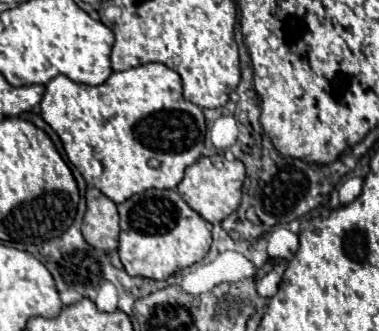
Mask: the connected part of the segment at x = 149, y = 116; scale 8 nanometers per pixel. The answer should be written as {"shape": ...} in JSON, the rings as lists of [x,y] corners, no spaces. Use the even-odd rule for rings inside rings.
{"shape":[[[160,63],[112,73],[106,83],[96,87],[58,75],[46,85],[46,93],[40,101],[40,115],[58,133],[70,163],[82,173],[84,181],[100,189],[114,203],[124,203],[146,189],[176,189],[184,169],[192,165],[204,149],[206,125],[202,109],[182,97],[180,75]]]}

